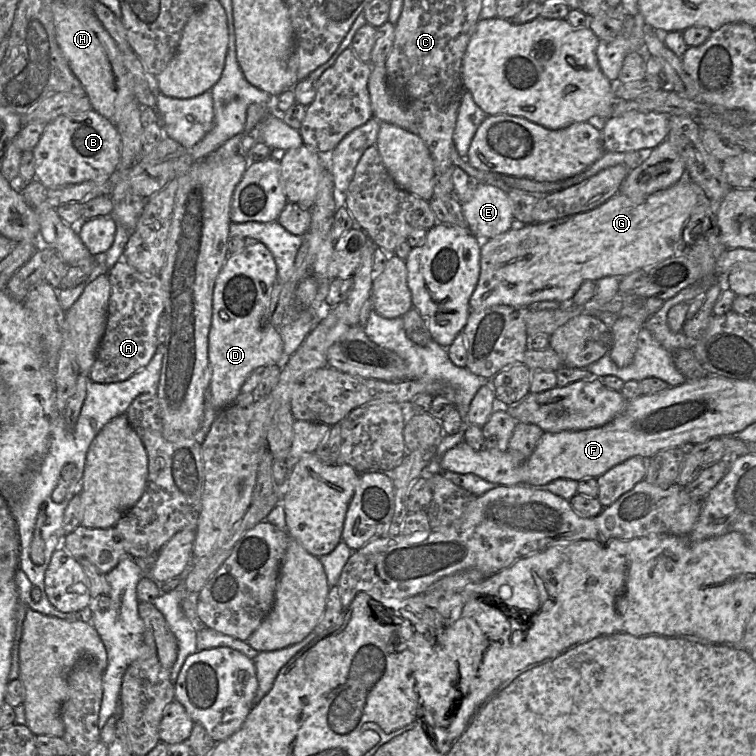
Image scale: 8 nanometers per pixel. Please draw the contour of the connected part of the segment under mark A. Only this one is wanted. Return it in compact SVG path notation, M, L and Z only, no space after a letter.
M124 259L107 272L111 294L105 333L96 353L89 377L96 383L116 383L144 368L158 349L157 327L164 311L164 291L159 276L145 275Z

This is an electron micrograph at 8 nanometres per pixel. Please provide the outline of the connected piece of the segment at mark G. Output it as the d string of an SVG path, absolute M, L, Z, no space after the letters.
M680 180L666 189L639 197L627 197L618 192L592 210L556 220L532 224L516 222L516 227L481 242L480 275L469 300L470 311L481 311L495 305L529 307L539 301L568 304L586 280L624 277L683 254L683 229L703 193L703 189L692 180Z

